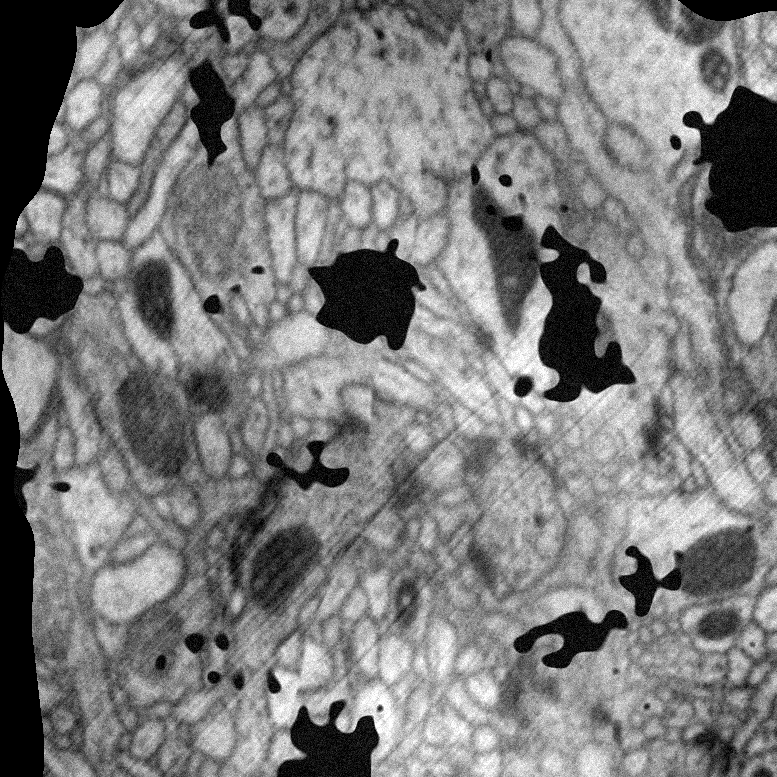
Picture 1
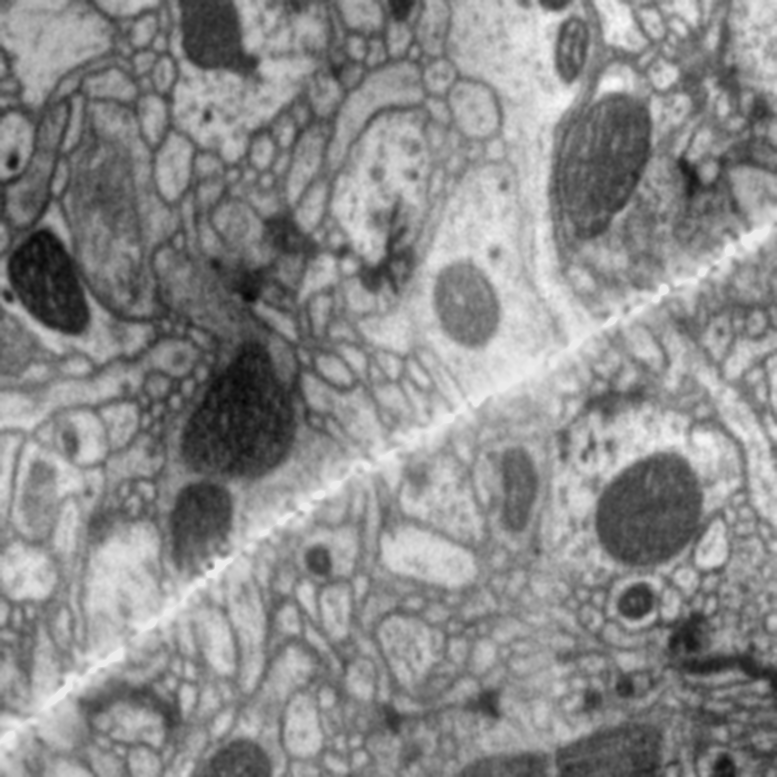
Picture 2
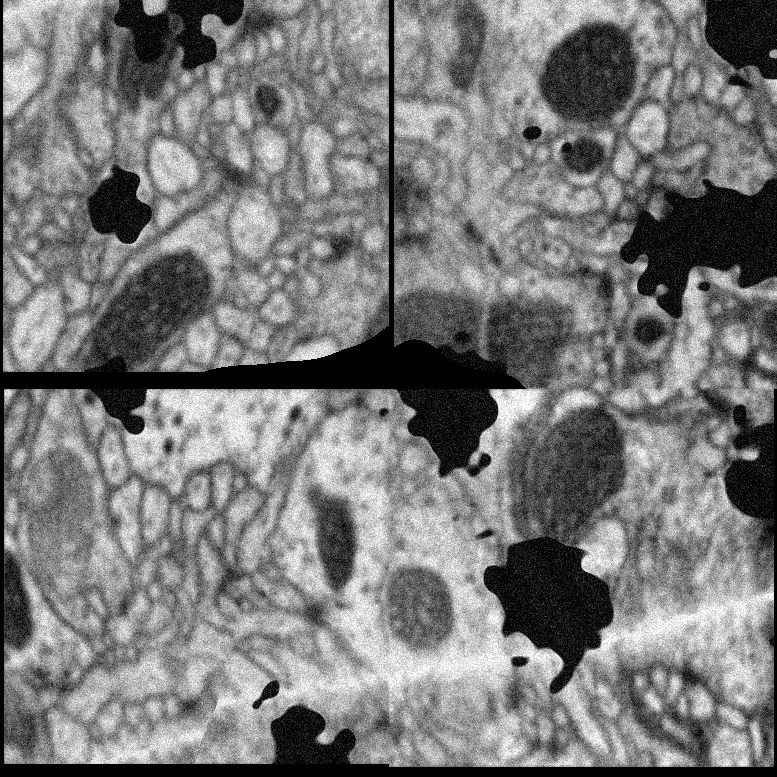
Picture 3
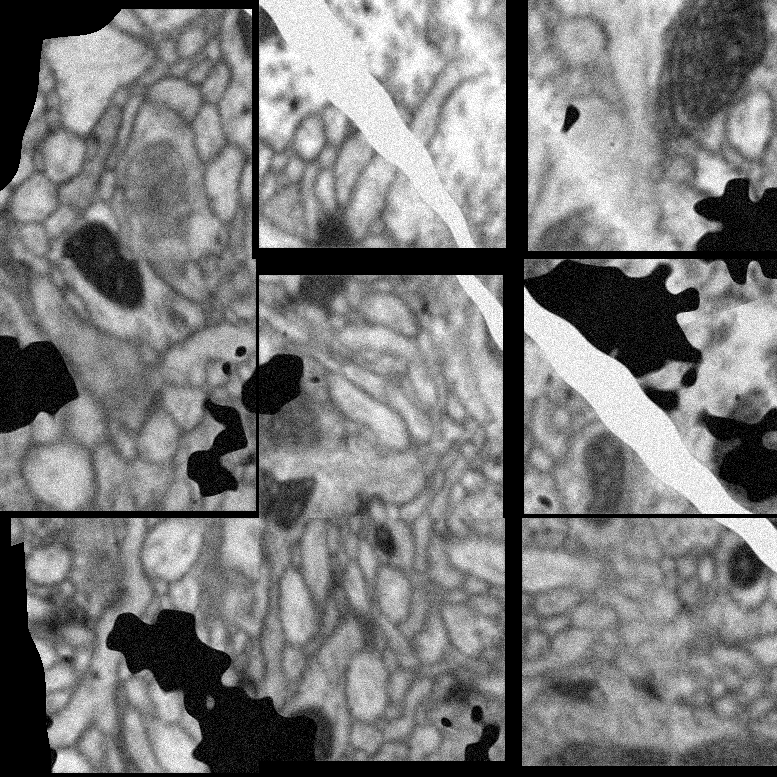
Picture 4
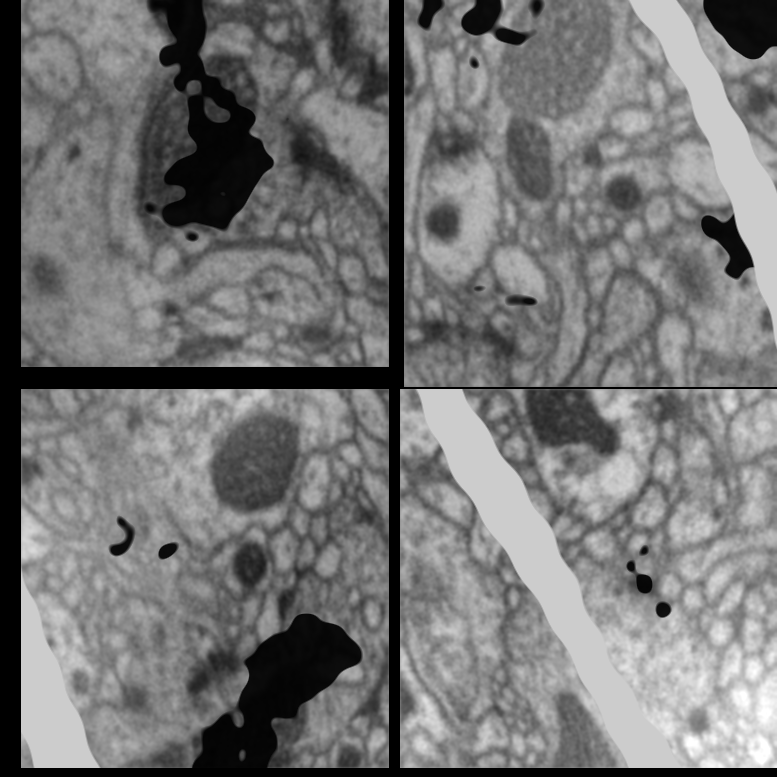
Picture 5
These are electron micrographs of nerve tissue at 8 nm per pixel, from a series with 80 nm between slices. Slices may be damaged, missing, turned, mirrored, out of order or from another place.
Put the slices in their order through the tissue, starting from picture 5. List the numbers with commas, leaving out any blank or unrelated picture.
5, 2, 4, 3, 1

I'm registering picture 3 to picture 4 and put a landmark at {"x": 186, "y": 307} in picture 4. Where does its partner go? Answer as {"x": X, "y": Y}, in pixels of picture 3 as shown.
{"x": 82, "y": 648}

